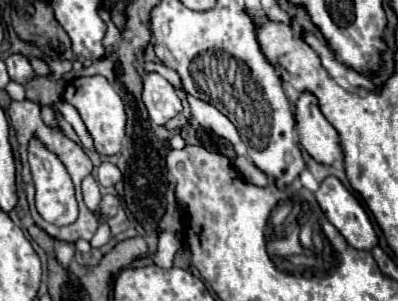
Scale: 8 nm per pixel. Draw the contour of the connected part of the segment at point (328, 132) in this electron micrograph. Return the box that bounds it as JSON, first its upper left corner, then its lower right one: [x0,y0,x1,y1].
[294,90,342,164]

